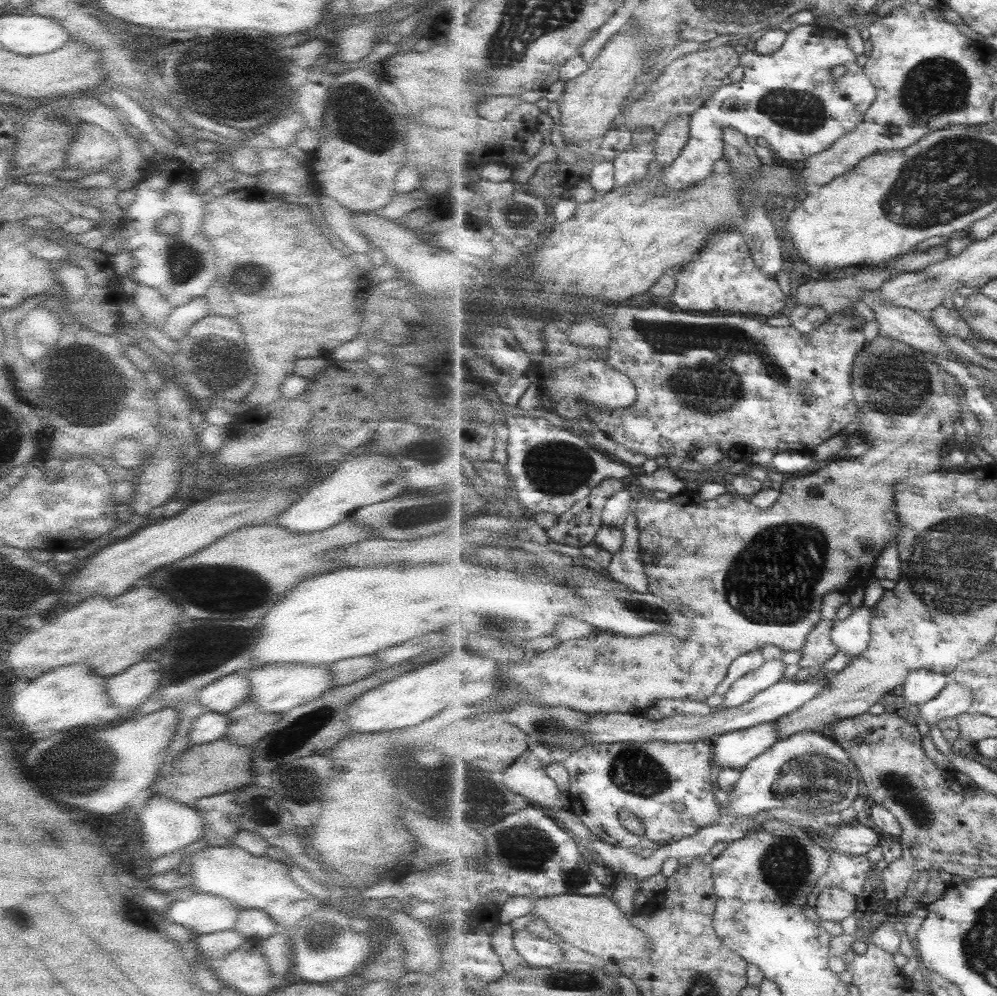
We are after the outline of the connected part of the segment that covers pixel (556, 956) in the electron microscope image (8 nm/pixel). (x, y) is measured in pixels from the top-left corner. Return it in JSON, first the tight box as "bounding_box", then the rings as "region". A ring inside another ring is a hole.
{"bounding_box":[514,928,565,968],"region":[[[526,928],[514,934],[514,949],[533,968],[551,968],[565,963],[564,948],[550,940],[533,936]]]}

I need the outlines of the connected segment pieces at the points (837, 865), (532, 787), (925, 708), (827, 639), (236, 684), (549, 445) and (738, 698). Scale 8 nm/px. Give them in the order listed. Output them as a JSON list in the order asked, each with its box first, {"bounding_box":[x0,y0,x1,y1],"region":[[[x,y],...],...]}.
[{"bounding_box":[804,849,875,936],"region":[[[826,849],[826,851],[830,856],[827,872],[820,876],[818,883],[810,890],[804,913],[809,920],[817,922],[831,936],[841,936],[843,928],[839,922],[823,922],[815,914],[819,894],[825,889],[833,888],[836,891],[841,887],[852,895],[864,896],[870,886],[871,872],[875,867],[874,862],[871,862],[866,855],[857,856],[835,849]]]},{"bounding_box":[503,754,562,809],"region":[[[523,754],[507,772],[503,773],[503,782],[511,790],[524,796],[543,808],[562,809],[561,791],[557,782],[547,776],[545,767],[533,754]]]},{"bounding_box":[919,680,972,727],"region":[[[949,680],[935,698],[921,705],[919,712],[927,726],[931,727],[945,718],[956,718],[971,710],[972,702],[970,688]]]},{"bounding_box":[800,620,840,668],"region":[[[822,620],[818,627],[807,637],[807,643],[802,648],[802,659],[800,665],[803,668],[808,666],[822,666],[827,661],[832,661],[840,651],[838,646],[831,640],[831,632],[836,621]]]},{"bounding_box":[197,672,249,713],"region":[[[235,672],[222,676],[202,688],[198,692],[197,700],[206,711],[227,713],[246,700],[249,693],[247,673]]]},{"bounding_box":[507,416,631,518],"region":[[[507,416],[508,438],[507,480],[511,492],[527,515],[549,513],[557,518],[579,500],[587,499],[593,488],[608,479],[631,476],[631,468],[611,460],[575,432],[571,426],[554,426],[545,418]]]},{"bounding_box":[719,660,786,709],"region":[[[778,660],[765,661],[761,668],[745,675],[733,684],[725,696],[724,706],[719,709],[741,706],[751,700],[756,694],[759,694],[759,692],[763,692],[766,688],[777,684],[784,678],[786,665],[783,661]]]}]

